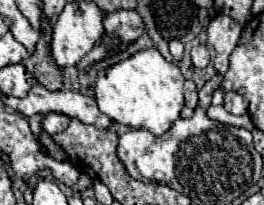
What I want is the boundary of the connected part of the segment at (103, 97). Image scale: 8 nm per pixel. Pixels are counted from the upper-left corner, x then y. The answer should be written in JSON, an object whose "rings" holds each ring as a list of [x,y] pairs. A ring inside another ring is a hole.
{"rings":[[[143,48],[133,56],[97,72],[93,94],[99,110],[111,120],[129,128],[145,128],[163,134],[173,126],[183,110],[183,74],[177,64],[167,62],[155,48]]]}

